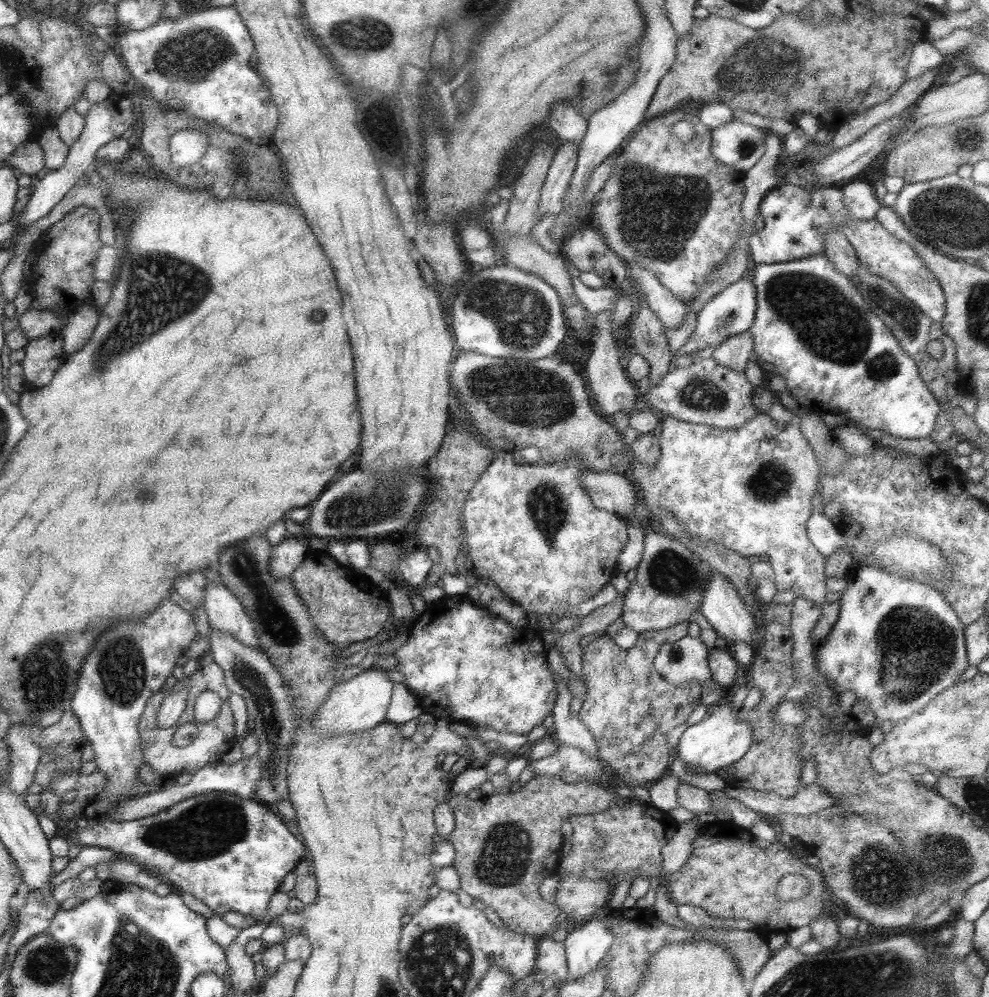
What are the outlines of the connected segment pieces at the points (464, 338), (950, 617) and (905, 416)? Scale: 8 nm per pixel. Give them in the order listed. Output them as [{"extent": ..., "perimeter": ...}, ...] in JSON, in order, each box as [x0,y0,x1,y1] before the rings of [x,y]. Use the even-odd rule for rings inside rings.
[{"extent":[447,264,568,360],"perimeter":[[[496,264],[465,280],[447,313],[453,342],[460,352],[476,352],[489,358],[539,360],[551,357],[568,333],[561,311],[558,294],[544,280]]]},{"extent":[814,565,968,724],"perimeter":[[[873,565],[863,566],[863,568],[855,569],[848,578],[847,588],[841,592],[841,597],[837,600],[839,603],[839,616],[837,622],[833,624],[833,628],[829,630],[827,636],[815,644],[814,665],[818,672],[833,683],[833,691],[838,696],[843,691],[853,692],[855,699],[859,699],[866,704],[869,712],[873,714],[876,723],[887,720],[891,724],[909,718],[914,712],[921,710],[929,701],[931,701],[941,690],[958,683],[959,676],[968,666],[966,659],[966,646],[964,641],[964,626],[955,612],[950,608],[950,604],[931,586],[920,584],[909,579],[901,579],[901,577],[891,576],[885,573],[883,569]]]},{"extent":[747,254,941,440],"perimeter":[[[816,254],[815,256],[806,256],[801,260],[775,264],[757,263],[754,266],[753,278],[751,280],[756,294],[754,317],[751,326],[747,330],[752,340],[752,353],[763,362],[769,363],[775,368],[774,373],[783,378],[786,391],[796,400],[800,407],[817,415],[827,412],[842,412],[848,416],[848,424],[855,422],[857,427],[861,426],[861,428],[867,428],[867,430],[881,430],[881,432],[890,434],[895,438],[917,440],[917,438],[930,436],[935,426],[937,413],[941,410],[938,400],[932,395],[932,392],[929,392],[929,389],[918,374],[917,366],[901,350],[897,339],[892,335],[889,328],[869,310],[869,307],[861,298],[856,285],[851,282],[849,277],[843,276],[833,268],[833,265],[827,260],[825,255]]]}]

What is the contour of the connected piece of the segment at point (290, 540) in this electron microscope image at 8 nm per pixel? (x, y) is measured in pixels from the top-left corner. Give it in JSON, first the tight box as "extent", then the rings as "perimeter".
{"extent":[269,536,307,577],"perimeter":[[[287,536],[280,544],[271,547],[269,554],[269,575],[290,577],[291,572],[301,564],[307,548],[304,538]]]}

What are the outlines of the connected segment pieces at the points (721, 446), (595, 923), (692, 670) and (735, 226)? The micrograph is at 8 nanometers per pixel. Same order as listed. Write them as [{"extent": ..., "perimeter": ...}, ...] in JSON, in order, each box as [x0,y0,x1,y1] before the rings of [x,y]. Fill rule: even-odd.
[{"extent":[625,412,826,608],"perimeter":[[[759,412],[737,428],[721,430],[662,416],[658,461],[649,469],[629,458],[630,468],[625,476],[634,482],[639,503],[646,506],[650,519],[659,518],[663,511],[671,513],[693,546],[711,542],[747,559],[765,556],[780,597],[791,591],[796,598],[804,598],[821,608],[826,594],[824,557],[815,551],[806,535],[806,520],[815,511],[811,496],[817,493],[820,470],[812,448],[799,430],[798,421],[797,417],[789,422],[776,421],[765,412]]]},{"extent":[564,910,612,980],"perimeter":[[[604,910],[589,922],[569,927],[564,941],[564,957],[570,980],[581,980],[600,964],[611,944],[612,936],[604,926]]]},{"extent":[653,638,731,698],"perimeter":[[[680,638],[659,647],[653,668],[663,681],[673,686],[697,683],[722,691],[720,698],[731,696],[731,688],[721,688],[713,682],[708,669],[708,648],[697,638]]]},{"extent":[587,110,744,303],"perimeter":[[[671,110],[667,113],[644,120],[638,126],[638,129],[622,144],[620,152],[612,162],[611,172],[608,179],[605,180],[601,190],[598,192],[593,208],[589,212],[590,216],[587,224],[594,227],[603,237],[607,248],[621,258],[625,264],[632,262],[636,266],[640,266],[648,270],[660,283],[663,288],[683,303],[689,303],[692,298],[700,291],[700,288],[710,280],[712,270],[717,268],[730,255],[731,247],[736,242],[736,238],[740,236],[741,214],[739,212],[739,204],[741,204],[744,195],[744,173],[734,168],[729,168],[720,162],[717,162],[710,152],[710,131],[705,128],[695,115],[683,113],[678,110]],[[678,120],[689,120],[693,126],[693,138],[689,142],[679,142],[677,138],[671,136],[671,125]]]}]

